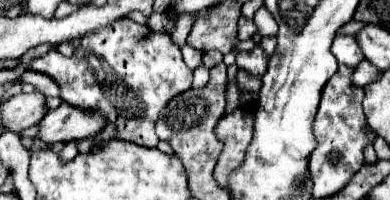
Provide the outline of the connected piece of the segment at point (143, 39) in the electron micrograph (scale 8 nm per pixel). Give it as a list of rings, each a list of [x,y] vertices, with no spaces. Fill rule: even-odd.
[[[121,18],[105,28],[99,28],[97,32],[85,34],[71,58],[65,58],[57,50],[51,50],[49,54],[35,58],[29,66],[29,70],[53,76],[53,80],[61,86],[63,102],[69,102],[77,108],[101,110],[109,122],[115,122],[119,140],[129,140],[139,146],[157,146],[159,140],[155,136],[155,122],[157,122],[161,108],[175,94],[189,90],[191,80],[193,80],[193,70],[183,62],[181,50],[173,44],[173,40],[167,32],[151,32],[147,26],[137,24],[129,18]],[[131,116],[139,116],[139,124],[125,124],[123,118],[131,118]]]

